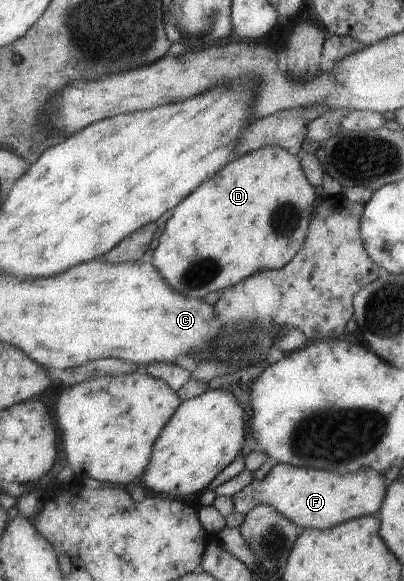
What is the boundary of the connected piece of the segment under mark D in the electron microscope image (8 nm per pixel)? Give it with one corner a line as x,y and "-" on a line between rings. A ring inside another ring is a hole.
270,145
259,148
253,153
245,153
240,157
235,156
225,168
221,168
213,178
209,178
203,184
199,184
179,206
175,206
173,214
171,214
171,218
165,224
165,230
163,230
163,234
159,238
159,244
157,244
155,252
153,252
152,264
167,282
171,282
173,290
181,292
187,298
205,298
211,292
219,292
219,290
225,290
229,286
235,286
239,280
243,280
243,278
247,278
247,276
251,276
255,272
283,268
285,264
293,260
303,244
305,244
312,211
314,210
313,203
317,200
315,189
315,186
305,176
299,157
292,155
288,150

